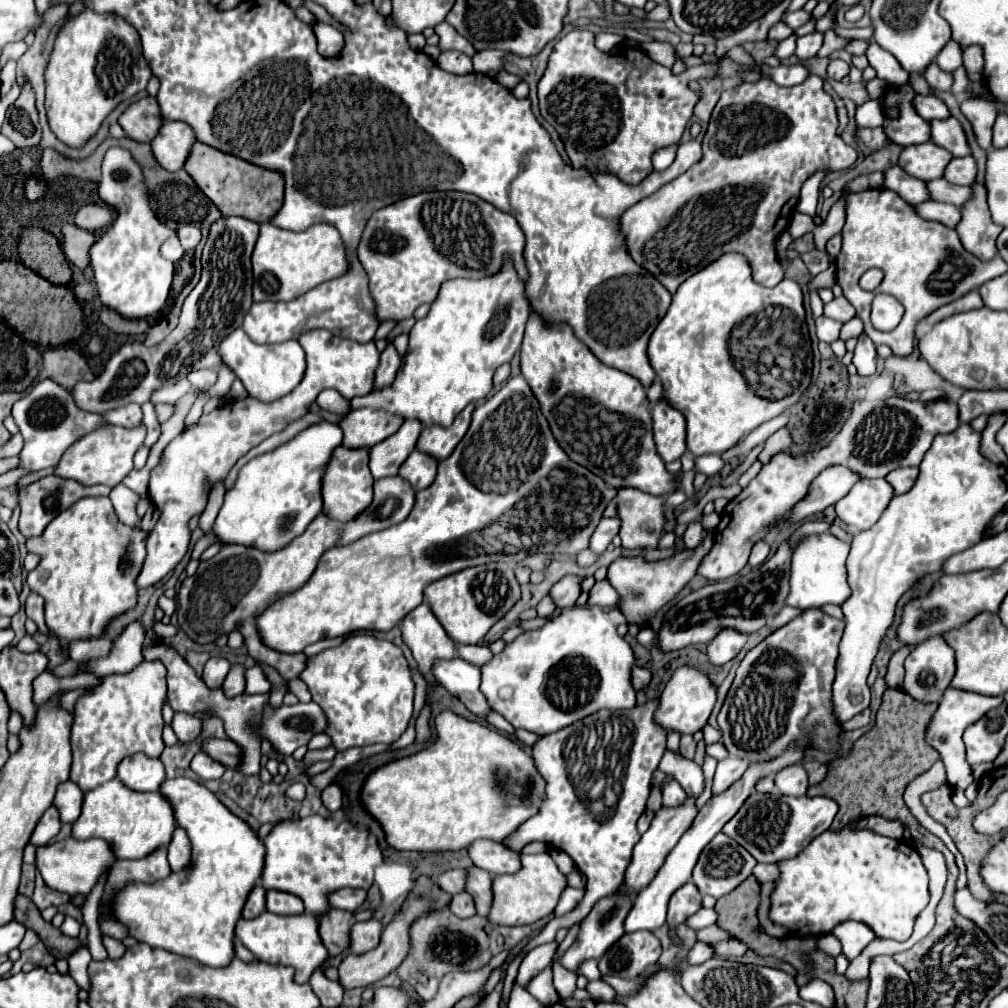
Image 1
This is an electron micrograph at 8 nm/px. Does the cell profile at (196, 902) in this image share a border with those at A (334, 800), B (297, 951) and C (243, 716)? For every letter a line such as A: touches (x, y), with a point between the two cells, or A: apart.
A: apart
B: touches (234, 928)
C: apart

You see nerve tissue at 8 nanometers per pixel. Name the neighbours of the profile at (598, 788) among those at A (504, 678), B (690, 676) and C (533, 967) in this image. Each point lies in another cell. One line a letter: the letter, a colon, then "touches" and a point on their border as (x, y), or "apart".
A: touches (586, 716)
B: touches (654, 715)
C: touches (538, 945)

